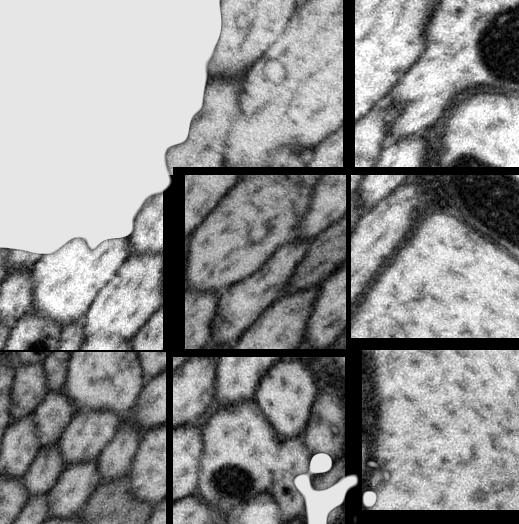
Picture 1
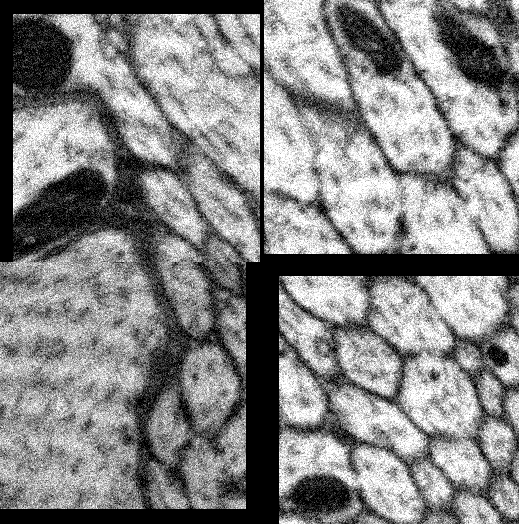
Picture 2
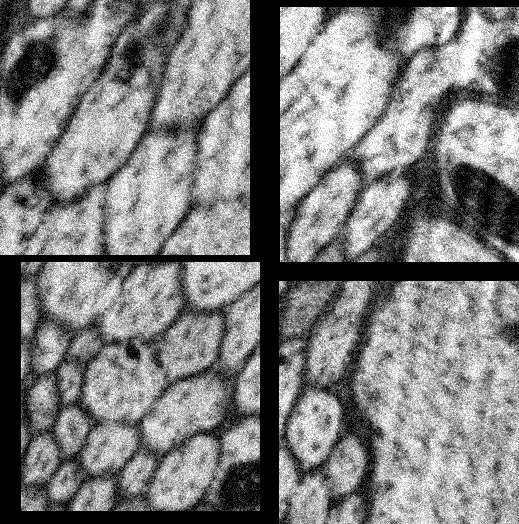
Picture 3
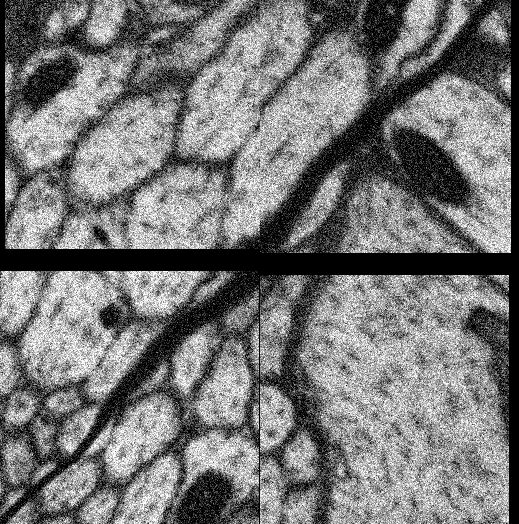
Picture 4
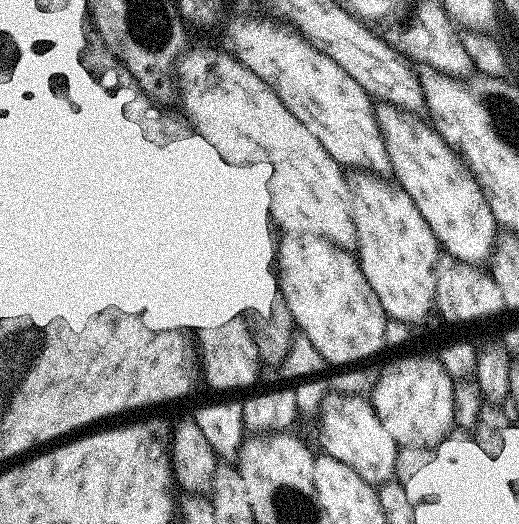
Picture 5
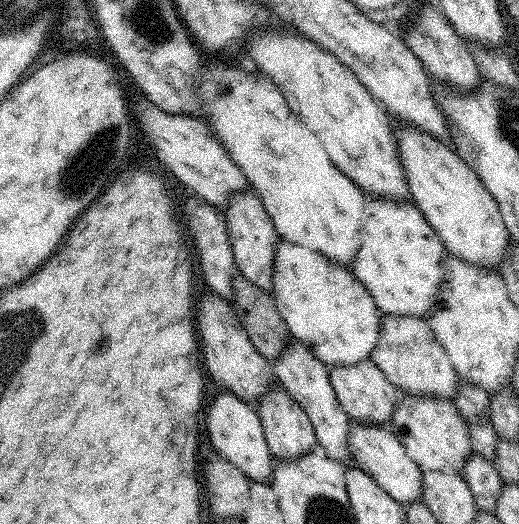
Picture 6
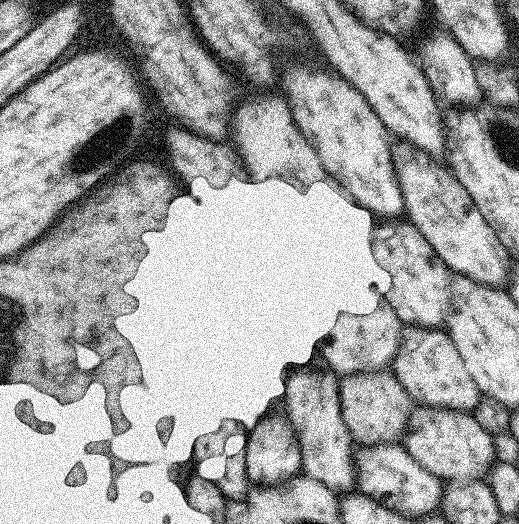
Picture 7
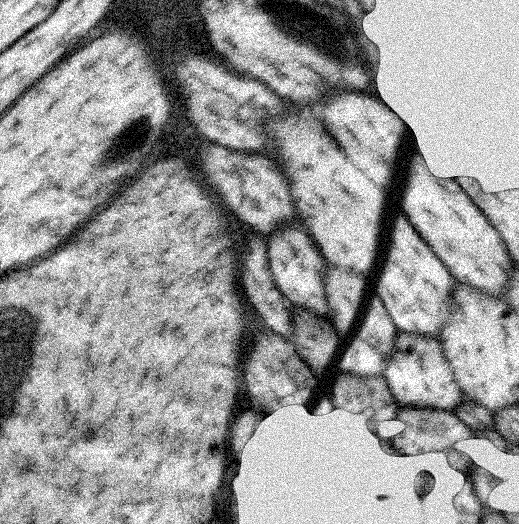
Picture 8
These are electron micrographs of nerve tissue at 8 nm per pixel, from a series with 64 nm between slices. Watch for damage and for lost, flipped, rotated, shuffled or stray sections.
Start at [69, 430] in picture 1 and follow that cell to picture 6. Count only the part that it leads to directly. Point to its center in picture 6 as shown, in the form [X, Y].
[449, 498]

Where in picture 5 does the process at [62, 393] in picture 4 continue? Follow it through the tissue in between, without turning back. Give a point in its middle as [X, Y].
[460, 358]

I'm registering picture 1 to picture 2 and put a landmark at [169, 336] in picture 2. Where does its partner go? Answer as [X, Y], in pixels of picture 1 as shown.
[325, 367]

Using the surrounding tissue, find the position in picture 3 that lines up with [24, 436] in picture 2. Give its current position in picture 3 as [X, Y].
[497, 473]

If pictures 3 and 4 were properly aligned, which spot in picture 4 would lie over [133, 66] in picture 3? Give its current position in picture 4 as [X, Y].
[163, 80]

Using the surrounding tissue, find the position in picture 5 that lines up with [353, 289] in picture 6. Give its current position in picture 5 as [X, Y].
[370, 298]

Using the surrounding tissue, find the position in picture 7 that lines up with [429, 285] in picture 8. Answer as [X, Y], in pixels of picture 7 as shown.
[445, 295]

